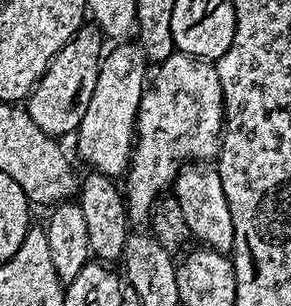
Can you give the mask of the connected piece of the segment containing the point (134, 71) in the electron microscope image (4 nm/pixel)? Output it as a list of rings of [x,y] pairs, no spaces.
[[[124,41],[100,60],[98,85],[94,85],[94,97],[86,105],[86,117],[74,133],[76,151],[93,172],[109,177],[123,176],[134,158],[134,140],[137,138],[136,114],[144,95],[146,80],[150,75],[148,59],[152,65],[173,54],[172,41]]]

